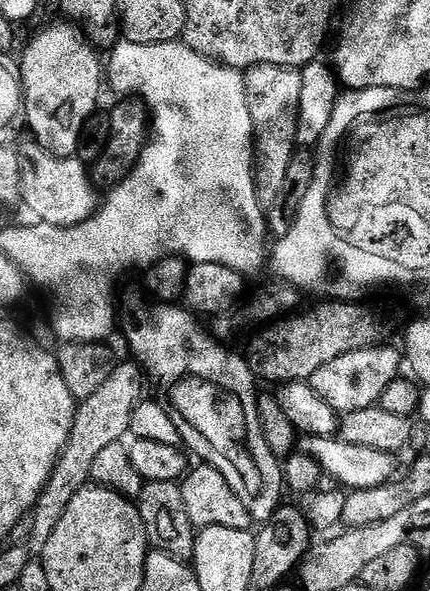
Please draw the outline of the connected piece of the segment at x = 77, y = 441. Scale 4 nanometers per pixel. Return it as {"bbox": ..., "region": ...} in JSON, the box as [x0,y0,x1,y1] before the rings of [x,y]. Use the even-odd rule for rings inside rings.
{"bbox":[31,364,143,535],"region":[[[114,364],[111,375],[107,375],[107,383],[103,383],[103,387],[95,391],[95,395],[78,404],[71,435],[36,505],[33,506],[31,520],[35,534],[47,535],[55,531],[59,519],[63,519],[63,511],[67,511],[67,503],[71,503],[71,499],[75,499],[75,495],[79,495],[79,491],[83,491],[86,485],[90,484],[91,466],[99,456],[99,451],[118,444],[122,440],[121,436],[129,433],[131,411],[143,397],[140,380],[142,381],[142,378],[136,364]]]}

